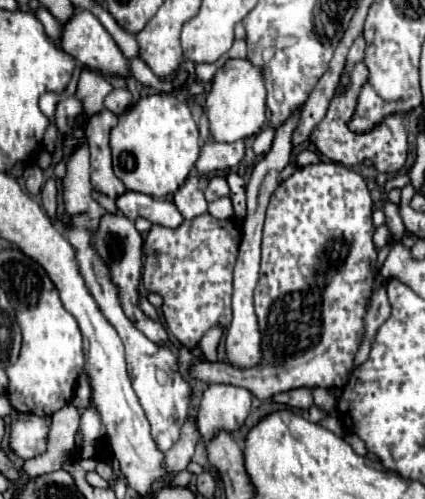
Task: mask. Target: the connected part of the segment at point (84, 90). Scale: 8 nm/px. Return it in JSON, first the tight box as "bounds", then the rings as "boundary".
{"bounds":[77,69,113,129],"boundary":[[[83,69],[79,75],[79,83],[77,83],[77,97],[83,101],[83,123],[79,125],[81,129],[85,129],[85,123],[89,117],[93,117],[95,113],[99,113],[103,109],[103,99],[105,95],[111,91],[113,87],[109,85],[109,81],[99,75],[97,71],[91,69]]]}

